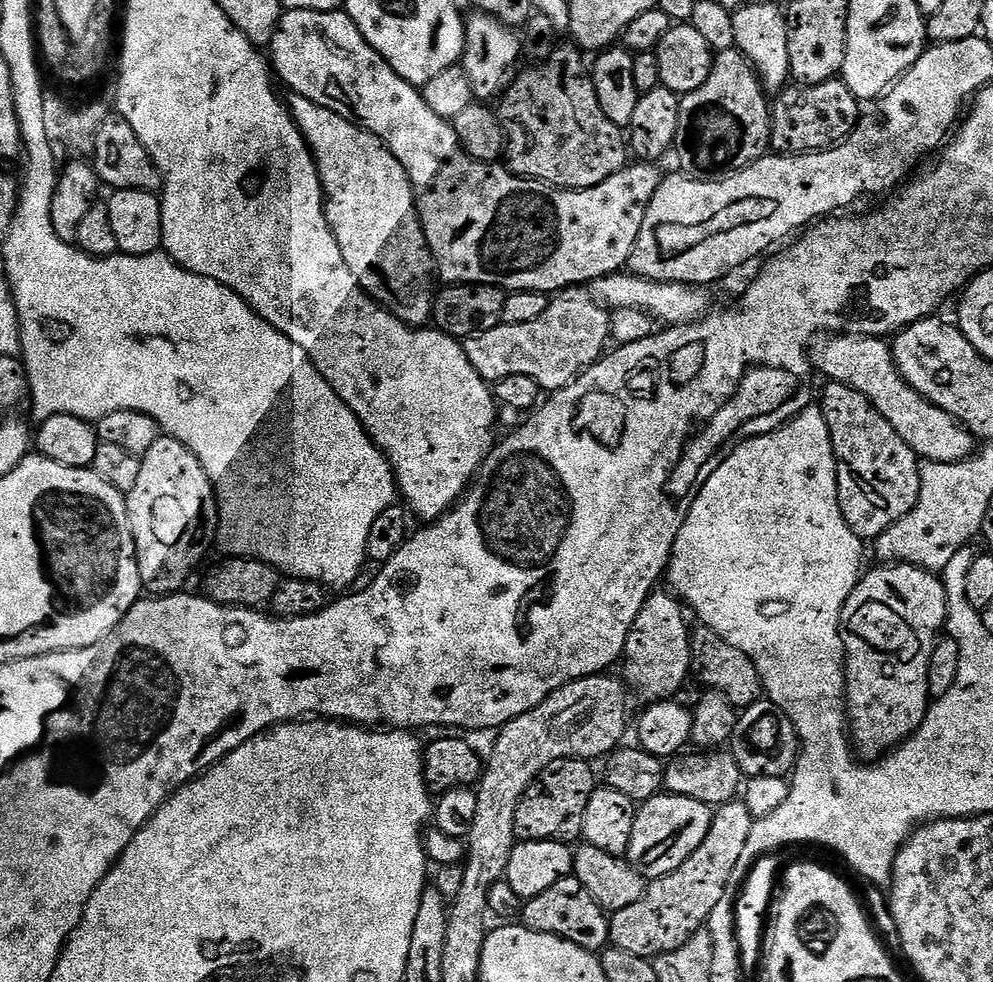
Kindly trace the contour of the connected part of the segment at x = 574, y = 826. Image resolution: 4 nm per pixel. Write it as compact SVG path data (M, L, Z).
M555 760L546 766L544 772L539 772L535 782L518 802L518 810L514 814L517 841L557 840L566 845L579 841L586 802L590 802L598 787L598 776L592 773L592 767L586 760Z

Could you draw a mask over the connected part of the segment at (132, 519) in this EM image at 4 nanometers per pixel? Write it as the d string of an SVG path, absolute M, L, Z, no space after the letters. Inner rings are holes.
M161 435L150 450L140 457L138 478L134 490L126 494L128 501L128 521L130 534L136 547L136 561L140 586L153 597L170 596L181 591L180 588L192 576L192 571L204 560L204 555L215 545L220 531L220 511L216 505L216 491L198 458L174 438Z

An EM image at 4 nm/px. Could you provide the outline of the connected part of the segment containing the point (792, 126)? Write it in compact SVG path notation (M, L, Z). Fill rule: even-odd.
M843 79L827 80L821 84L807 86L789 86L775 97L770 108L772 114L772 134L770 148L776 154L803 154L805 152L823 152L825 148L835 148L856 128L862 115L861 101L846 86Z

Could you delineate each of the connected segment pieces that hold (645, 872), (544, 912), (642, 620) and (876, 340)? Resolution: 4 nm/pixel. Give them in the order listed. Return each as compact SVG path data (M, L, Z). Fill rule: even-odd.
M661 794L652 800L643 801L636 814L634 834L630 834L626 858L634 870L638 870L638 874L642 874L649 882L670 874L678 870L678 866L682 866L682 862L686 862L686 858L698 850L698 846L702 846L712 825L713 815L709 805L685 796Z
M574 875L562 878L562 882L538 894L538 898L530 898L522 904L522 923L525 928L542 934L554 934L566 942L574 942L574 946L587 952L599 953L609 947L609 919L609 913L598 906L598 902L594 902L586 886L582 886L582 882L578 882Z
M653 591L638 610L624 647L622 679L633 693L640 692L645 705L675 697L675 692L690 680L692 670L692 632L684 617L685 605L671 591L660 591Z
M833 335L820 352L820 368L833 384L845 384L862 394L898 430L898 438L916 452L921 461L953 464L969 459L973 455L974 437L964 425L946 410L938 410L918 390L914 390L902 378L892 357L891 347L879 336Z

